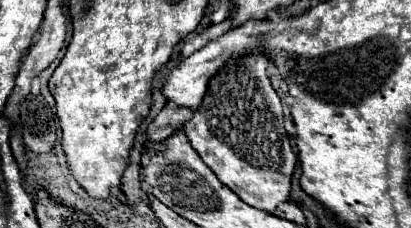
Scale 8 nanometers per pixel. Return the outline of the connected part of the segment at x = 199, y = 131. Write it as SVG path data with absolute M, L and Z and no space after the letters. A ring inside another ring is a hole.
M262 54L224 66L222 74L212 78L194 118L184 124L184 134L222 184L246 204L264 212L274 212L280 202L290 198L296 154L284 130L282 100L272 88L266 68L268 58Z

